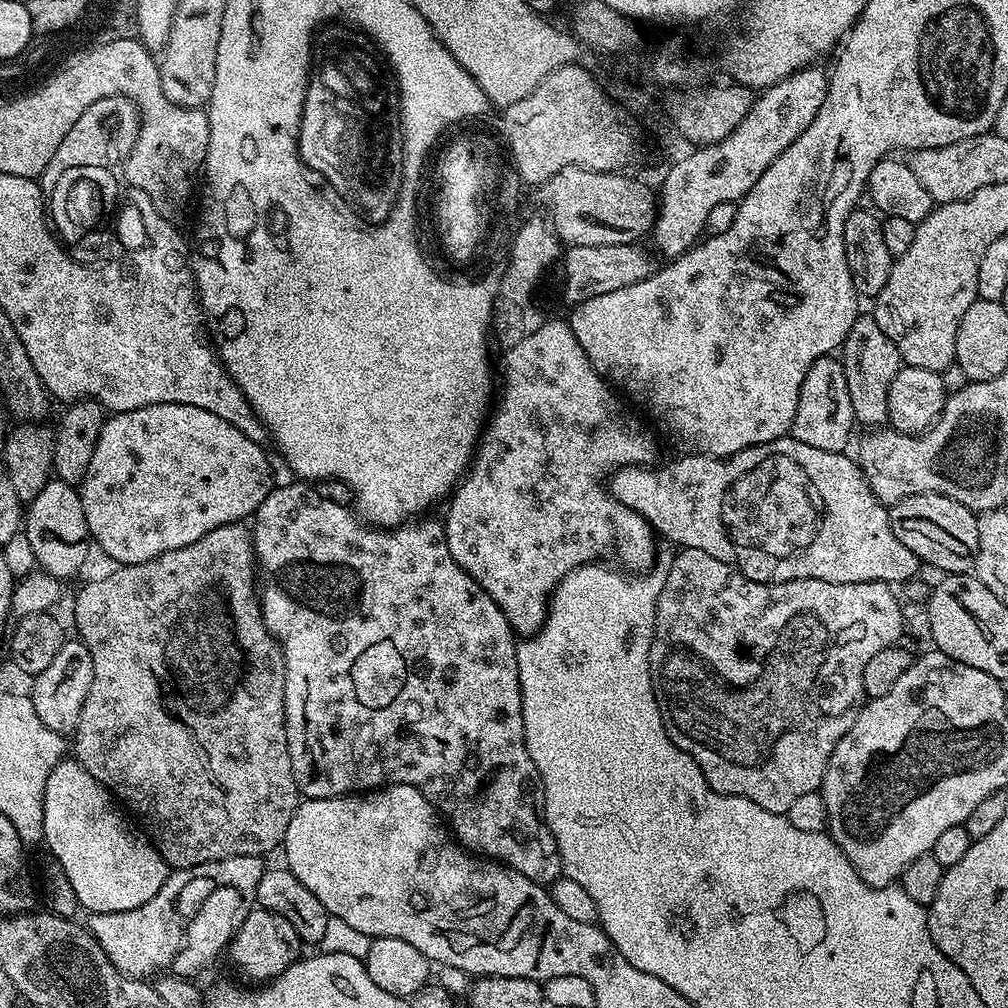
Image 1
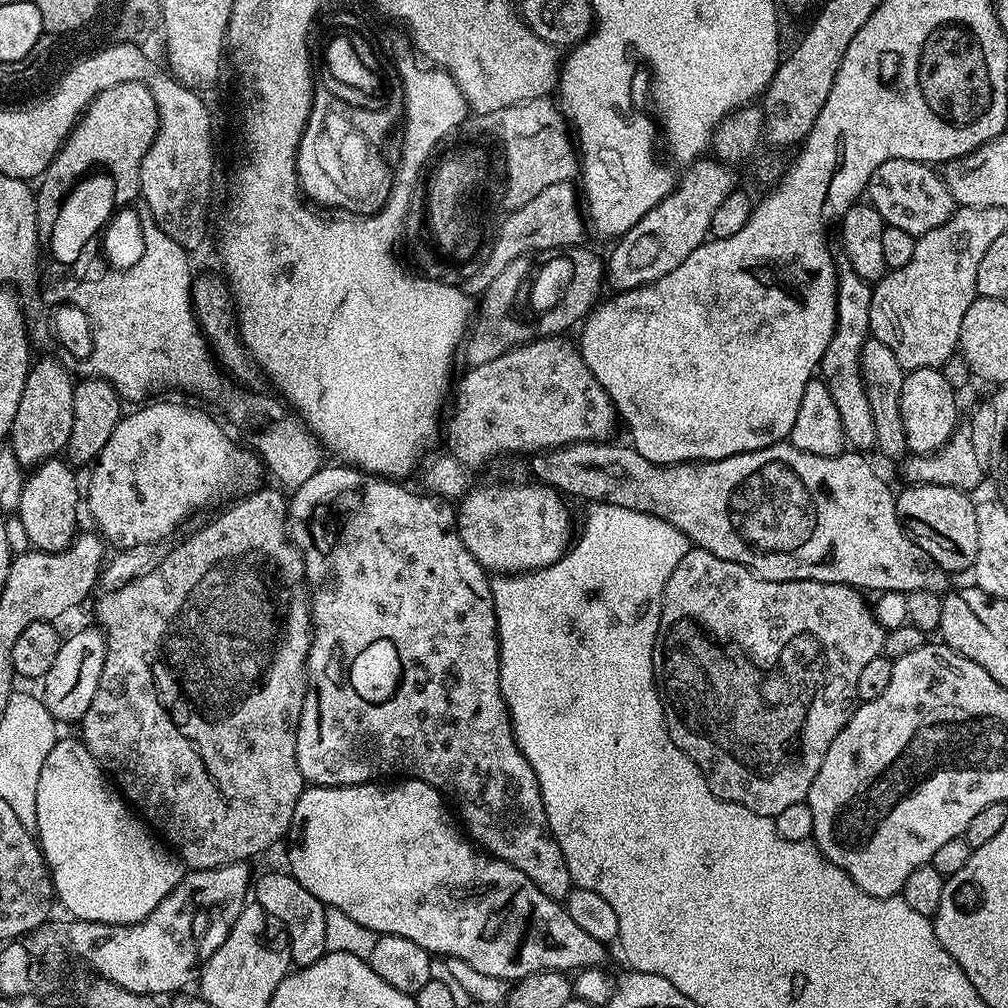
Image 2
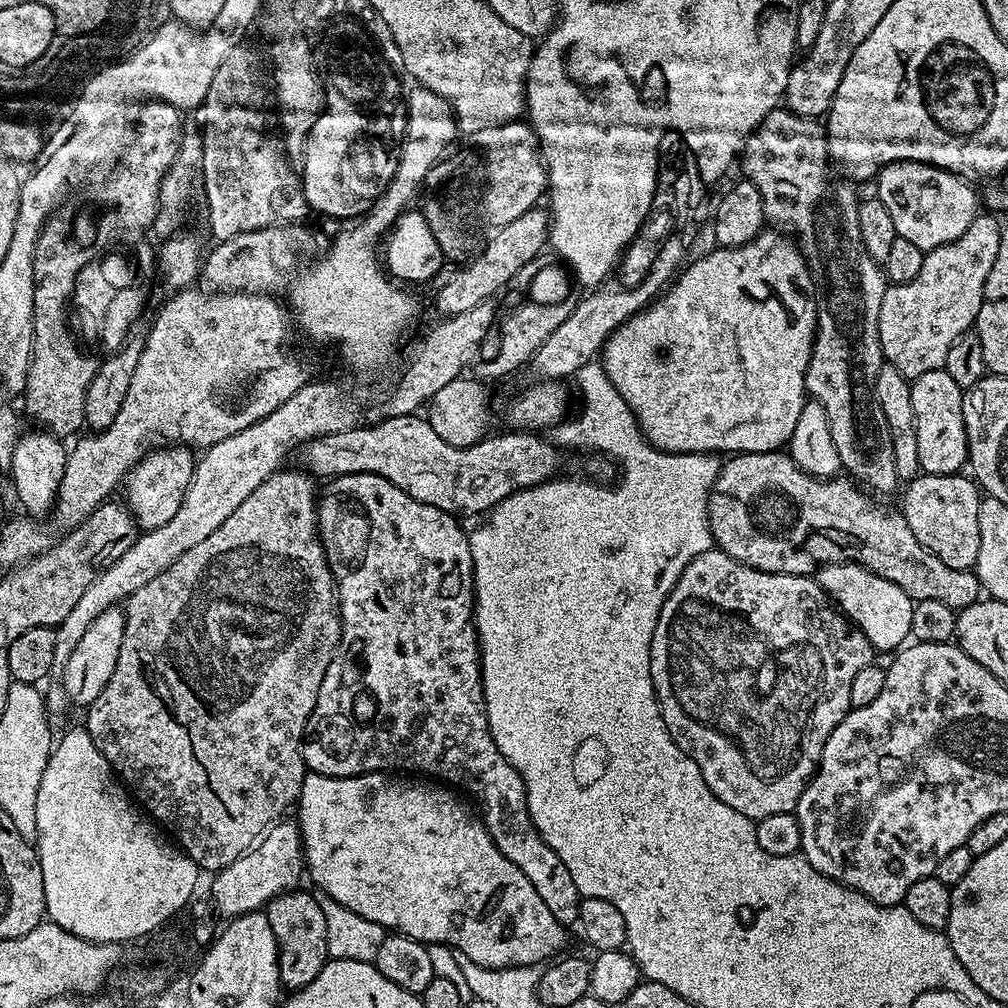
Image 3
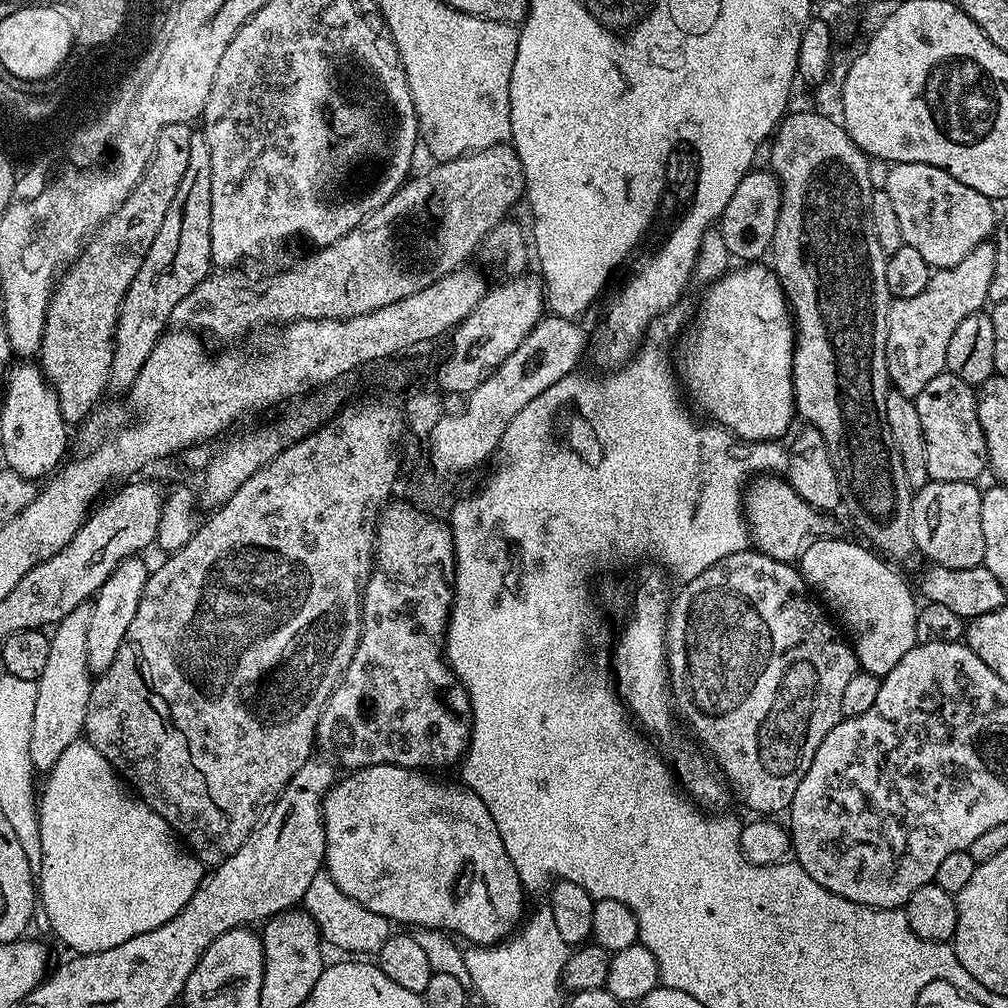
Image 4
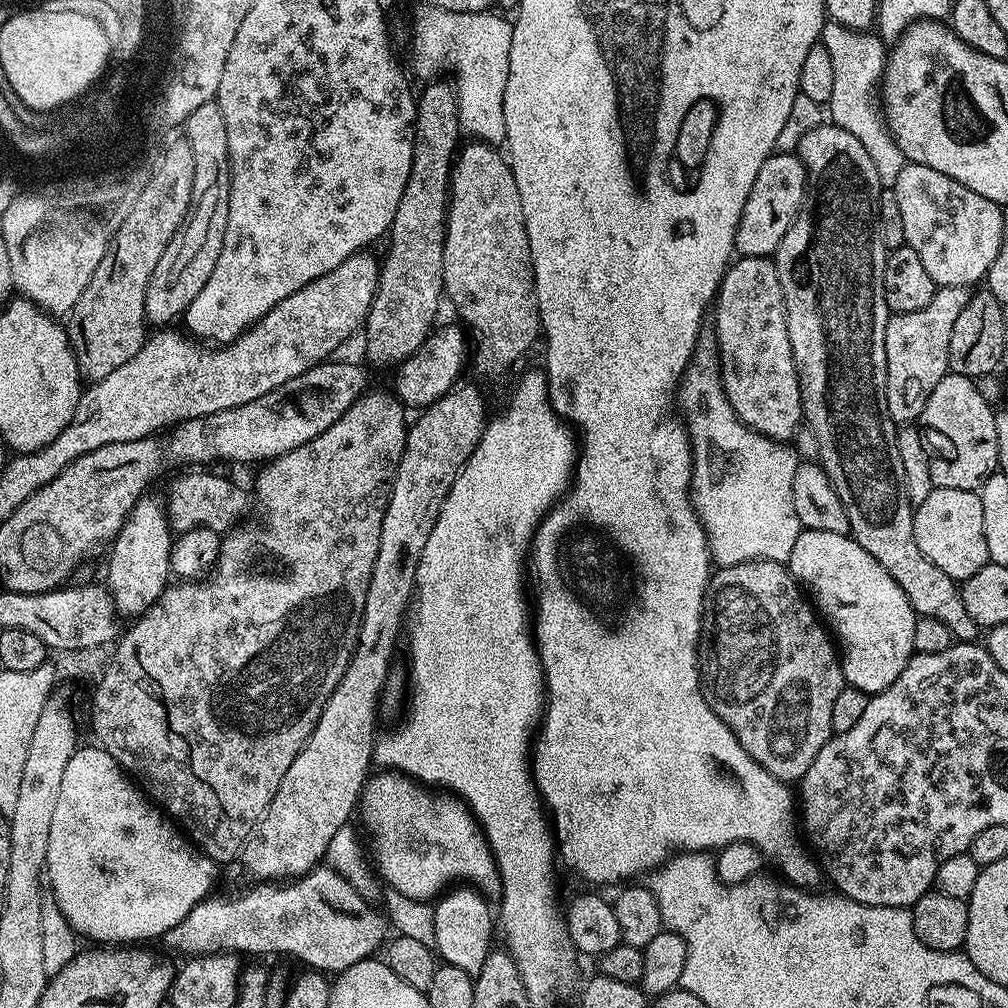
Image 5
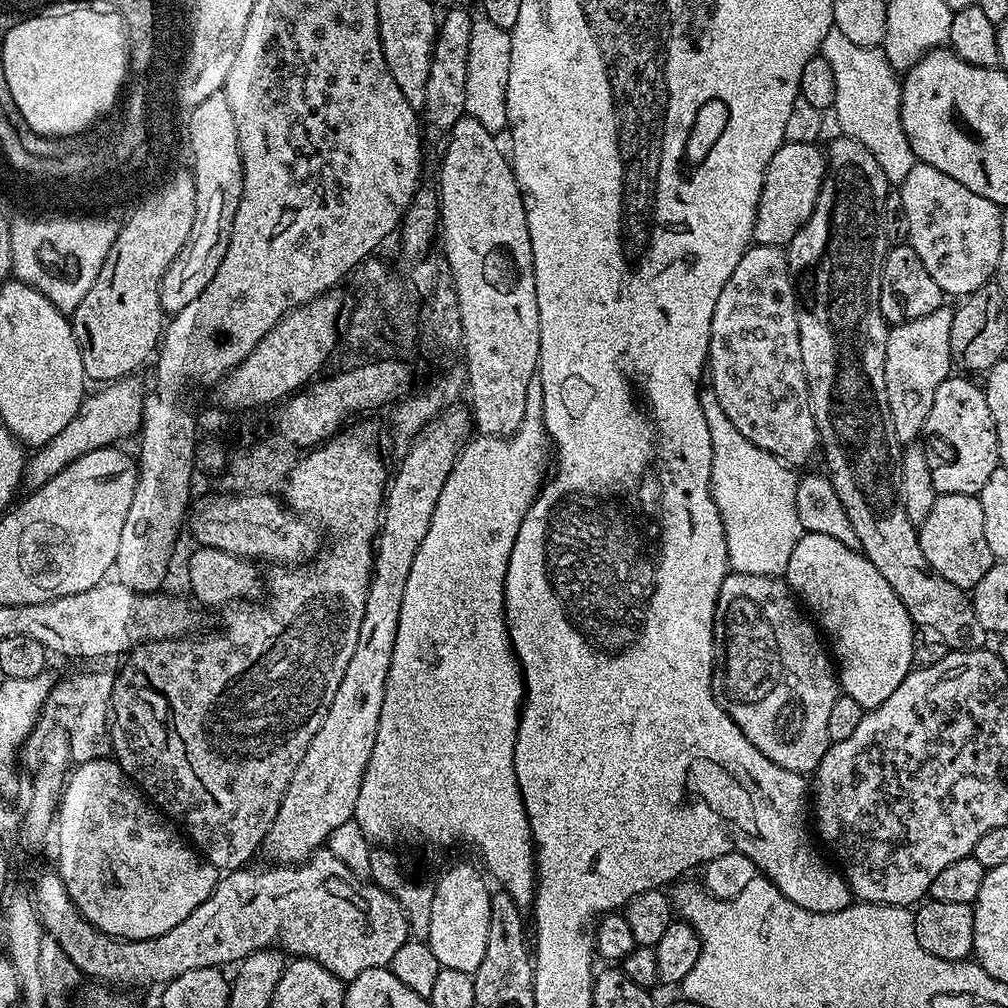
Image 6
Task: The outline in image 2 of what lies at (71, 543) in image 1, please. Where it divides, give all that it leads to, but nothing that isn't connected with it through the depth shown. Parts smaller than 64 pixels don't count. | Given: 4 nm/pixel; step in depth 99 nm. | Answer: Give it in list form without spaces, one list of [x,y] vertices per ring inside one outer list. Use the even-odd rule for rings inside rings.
[[[60,458],[47,460],[27,473],[22,486],[22,502],[18,509],[20,524],[33,549],[41,552],[61,552],[78,535],[76,511],[81,511],[82,488],[76,485],[73,465]]]

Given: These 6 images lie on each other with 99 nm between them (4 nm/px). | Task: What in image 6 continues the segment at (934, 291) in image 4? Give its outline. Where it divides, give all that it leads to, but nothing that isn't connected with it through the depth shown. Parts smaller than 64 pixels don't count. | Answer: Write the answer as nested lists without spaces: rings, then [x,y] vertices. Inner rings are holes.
[[[945,306],[934,310],[934,314],[926,314],[926,318],[918,318],[914,322],[898,324],[888,329],[886,342],[886,398],[888,399],[888,419],[890,432],[901,445],[907,446],[917,439],[916,435],[924,432],[924,423],[930,414],[930,406],[934,406],[934,394],[938,394],[938,386],[947,380],[954,368],[951,354],[950,330],[953,309]]]

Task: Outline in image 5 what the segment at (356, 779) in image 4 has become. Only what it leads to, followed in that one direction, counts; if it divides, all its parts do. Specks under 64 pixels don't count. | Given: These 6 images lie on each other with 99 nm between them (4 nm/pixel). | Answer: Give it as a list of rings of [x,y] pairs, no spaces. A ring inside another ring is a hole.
[[[380,770],[377,776],[376,773],[369,775],[360,793],[359,814],[364,819],[365,830],[373,832],[370,856],[375,871],[387,887],[400,891],[406,898],[431,901],[431,896],[439,897],[445,890],[459,885],[459,880],[465,880],[465,885],[471,886],[484,898],[501,895],[500,867],[496,864],[488,837],[472,809],[451,791],[433,790],[403,772]]]

